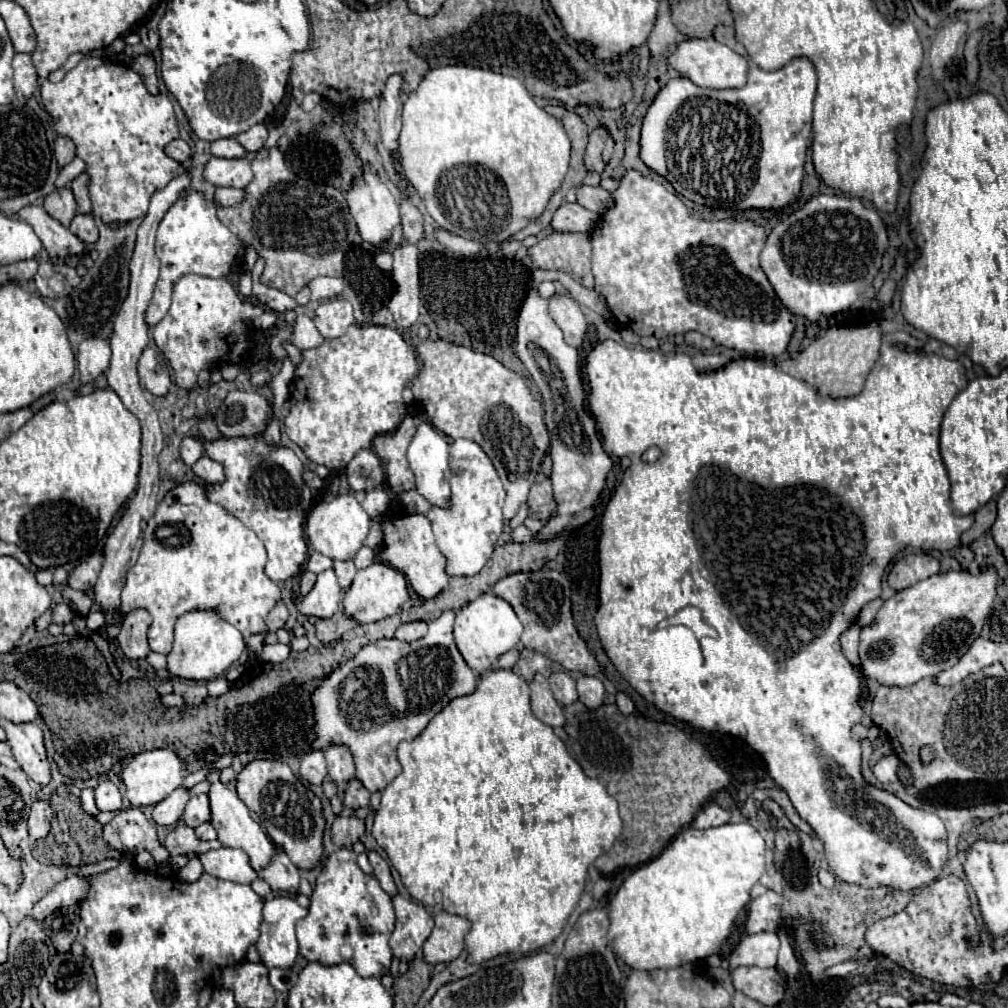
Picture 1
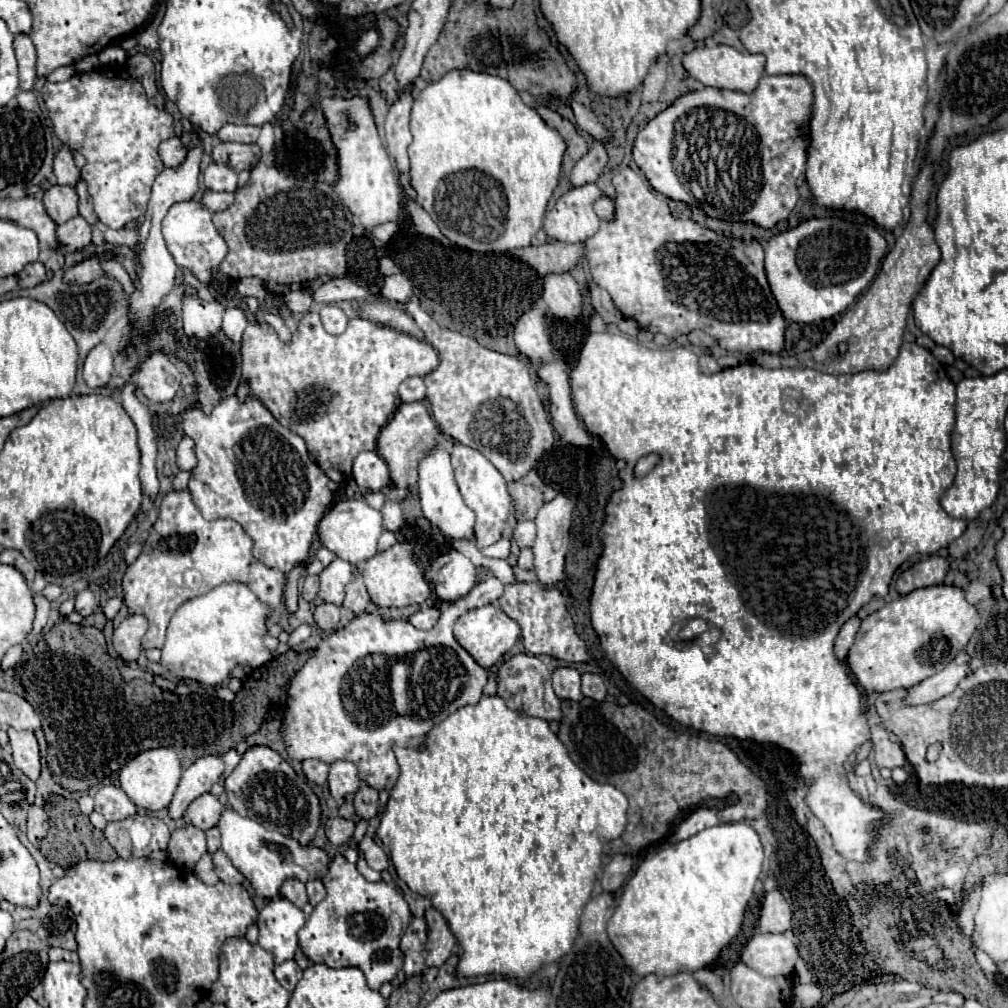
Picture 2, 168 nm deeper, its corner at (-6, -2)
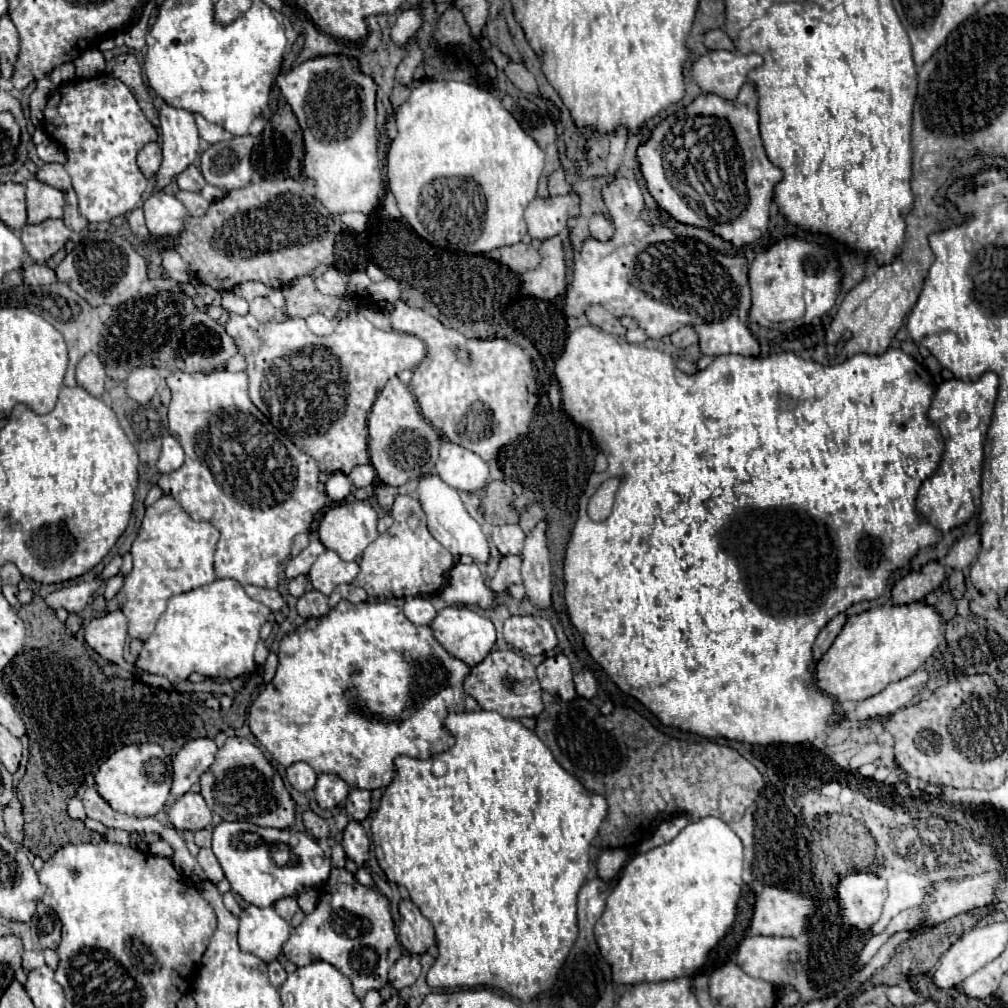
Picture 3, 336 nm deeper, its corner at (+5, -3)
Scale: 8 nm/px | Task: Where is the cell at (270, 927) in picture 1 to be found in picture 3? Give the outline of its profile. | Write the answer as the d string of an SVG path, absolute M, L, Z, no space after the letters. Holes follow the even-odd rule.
M249 906L239 918L239 946L263 962L273 962L289 938L291 924L281 918L273 906Z

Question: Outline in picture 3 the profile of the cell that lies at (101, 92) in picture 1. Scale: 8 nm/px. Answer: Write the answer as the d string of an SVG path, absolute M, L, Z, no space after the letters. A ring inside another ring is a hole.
M101 74L91 80L61 84L47 102L43 128L63 146L67 154L65 168L79 198L79 212L91 224L125 216L143 204L149 180L137 168L137 152L157 140L157 130L121 80Z

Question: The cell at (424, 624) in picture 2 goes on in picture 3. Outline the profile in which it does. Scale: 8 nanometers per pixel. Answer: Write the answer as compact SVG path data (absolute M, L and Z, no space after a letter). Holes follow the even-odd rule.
M407 598L403 604L403 612L407 616L409 622L413 624L431 624L431 620L435 618L435 608L427 598Z

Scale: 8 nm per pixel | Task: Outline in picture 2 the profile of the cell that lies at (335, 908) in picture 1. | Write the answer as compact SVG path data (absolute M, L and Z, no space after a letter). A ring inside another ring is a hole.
M342 855L332 859L332 867L328 869L328 875L322 879L328 895L314 907L314 913L306 919L306 925L298 931L298 945L304 951L304 955L312 963L324 963L328 967L358 967L368 981L368 987L378 991L382 983L392 981L396 973L402 969L404 955L400 951L400 937L406 931L408 923L412 921L412 913L408 909L408 903L404 897L390 887L388 883L370 883L366 881L356 865L348 863Z

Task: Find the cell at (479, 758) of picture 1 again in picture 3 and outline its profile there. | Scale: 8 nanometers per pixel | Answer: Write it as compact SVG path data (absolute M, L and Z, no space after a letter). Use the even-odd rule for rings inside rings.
M473 710L473 712L451 712L445 722L445 730L455 738L455 744L441 752L437 758L447 764L443 776L433 776L433 760L415 760L409 756L395 758L395 778L385 788L381 806L373 816L371 832L375 844L375 856L389 882L407 888L411 900L417 904L421 914L433 924L439 956L427 974L427 984L433 988L457 988L457 986L495 986L521 1002L545 992L553 986L559 968L565 962L575 938L577 938L577 892L587 880L589 872L589 846L597 836L601 822L607 816L607 800L601 794L589 792L575 776L565 772L553 758L551 750L539 740L539 736L527 730L519 720L507 720L497 712Z

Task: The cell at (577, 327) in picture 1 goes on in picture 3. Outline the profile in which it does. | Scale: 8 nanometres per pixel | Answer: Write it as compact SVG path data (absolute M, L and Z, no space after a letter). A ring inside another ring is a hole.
M559 236L545 240L539 250L543 262L535 270L527 270L521 274L523 288L529 292L529 296L535 296L539 300L555 300L567 288L565 252Z

